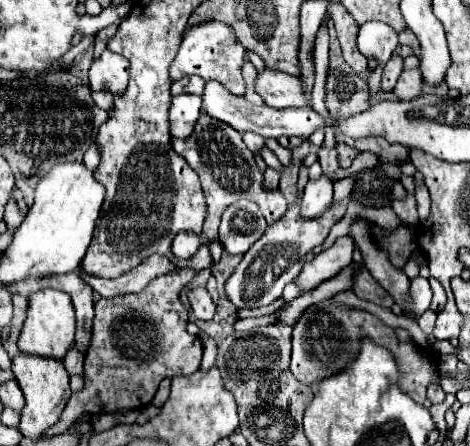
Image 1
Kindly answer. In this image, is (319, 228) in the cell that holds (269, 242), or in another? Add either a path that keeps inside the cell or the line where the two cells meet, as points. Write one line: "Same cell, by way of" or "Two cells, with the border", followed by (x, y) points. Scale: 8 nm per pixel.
Same cell, by way of (272, 239), (297, 240)

